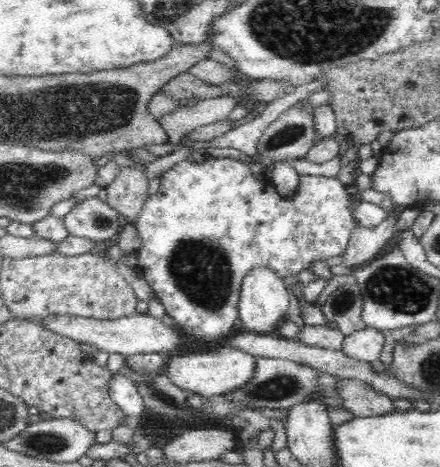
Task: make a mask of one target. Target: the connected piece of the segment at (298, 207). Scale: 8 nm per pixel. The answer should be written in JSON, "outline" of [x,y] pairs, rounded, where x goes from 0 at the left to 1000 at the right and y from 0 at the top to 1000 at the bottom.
{"outline":[[[523,336],[477,338],[457,349],[418,343],[400,351],[400,355],[391,355],[386,364],[368,368],[359,409],[330,428],[330,437],[311,463],[307,486],[318,501],[323,522],[318,535],[309,540],[314,555],[309,578],[318,589],[327,591],[332,604],[343,612],[352,636],[375,655],[377,672],[386,681],[395,681],[405,707],[418,715],[418,724],[432,728],[432,737],[455,741],[464,749],[468,737],[500,732],[505,724],[523,719],[523,711],[532,707],[532,690],[541,685],[552,593],[559,591],[561,582],[568,582],[570,574],[584,567],[605,567],[605,572],[623,576],[632,591],[645,595],[659,589],[675,589],[684,578],[700,578],[714,561],[741,559],[755,548],[782,544],[798,499],[814,486],[807,463],[795,452],[800,441],[793,439],[789,398],[761,379],[680,375],[680,383],[682,394],[677,407],[673,407],[673,420],[655,424],[652,420],[641,420],[605,377],[593,383],[577,379],[573,366],[557,349]]]}

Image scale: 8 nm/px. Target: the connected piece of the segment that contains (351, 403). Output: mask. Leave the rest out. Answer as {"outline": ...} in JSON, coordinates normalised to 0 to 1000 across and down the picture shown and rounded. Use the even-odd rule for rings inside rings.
{"outline":[[[768,812],[768,846],[782,863],[782,876],[807,893],[868,891],[882,882],[900,882],[891,854],[850,837],[839,822],[818,820],[814,814]]]}

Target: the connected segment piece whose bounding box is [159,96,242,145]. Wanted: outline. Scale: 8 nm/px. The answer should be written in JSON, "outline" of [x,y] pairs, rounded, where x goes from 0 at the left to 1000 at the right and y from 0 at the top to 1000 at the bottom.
{"outline":[[[518,206],[450,216],[441,225],[409,229],[386,244],[375,244],[361,253],[361,263],[377,281],[384,306],[405,310],[414,291],[434,278],[511,257],[545,216],[550,212]]]}

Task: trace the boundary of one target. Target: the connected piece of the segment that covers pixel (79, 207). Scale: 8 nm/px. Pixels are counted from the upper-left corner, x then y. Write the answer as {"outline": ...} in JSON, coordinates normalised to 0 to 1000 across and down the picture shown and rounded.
{"outline":[[[211,420],[175,433],[143,467],[143,478],[161,505],[218,520],[261,510],[275,497],[268,471],[273,460],[245,433]]]}

